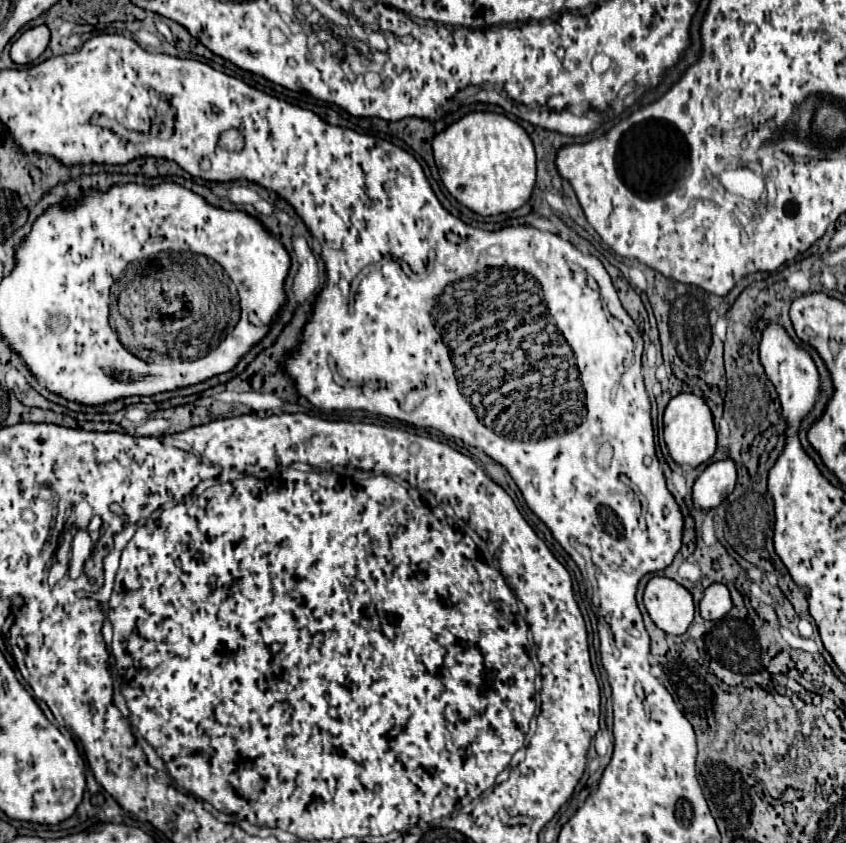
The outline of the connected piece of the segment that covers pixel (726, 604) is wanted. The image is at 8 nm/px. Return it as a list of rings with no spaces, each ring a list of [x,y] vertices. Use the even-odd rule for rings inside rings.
[[[711,583],[705,589],[705,595],[703,595],[701,603],[699,603],[701,617],[711,619],[711,621],[721,619],[731,607],[733,607],[733,601],[731,601],[729,589],[723,583]]]

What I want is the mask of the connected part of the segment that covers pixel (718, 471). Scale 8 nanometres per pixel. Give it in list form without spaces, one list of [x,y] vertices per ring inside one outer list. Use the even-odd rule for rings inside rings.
[[[731,459],[711,463],[693,485],[693,503],[701,509],[717,507],[727,493],[733,491],[737,479],[735,463]]]

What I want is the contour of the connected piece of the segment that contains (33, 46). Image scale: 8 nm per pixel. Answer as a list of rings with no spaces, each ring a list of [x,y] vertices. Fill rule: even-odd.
[[[37,25],[37,27],[27,29],[11,45],[11,59],[17,65],[27,65],[27,63],[35,61],[45,51],[45,47],[49,45],[49,37],[51,37],[51,33],[49,33],[47,25]]]

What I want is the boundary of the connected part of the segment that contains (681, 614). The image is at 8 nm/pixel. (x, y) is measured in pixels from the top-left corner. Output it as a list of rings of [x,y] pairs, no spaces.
[[[653,577],[645,587],[643,601],[655,625],[669,635],[683,635],[693,621],[693,595],[669,577]]]

